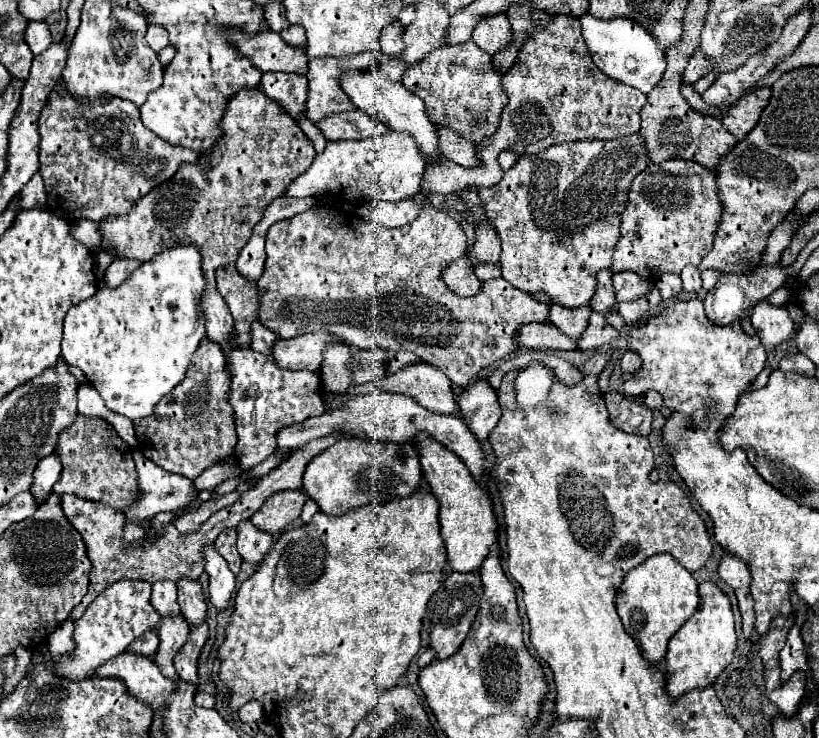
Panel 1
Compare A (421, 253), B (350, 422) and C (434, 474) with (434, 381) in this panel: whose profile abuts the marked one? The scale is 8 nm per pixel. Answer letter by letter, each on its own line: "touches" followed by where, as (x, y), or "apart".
A: touches (438, 369)
B: touches (419, 403)
C: apart

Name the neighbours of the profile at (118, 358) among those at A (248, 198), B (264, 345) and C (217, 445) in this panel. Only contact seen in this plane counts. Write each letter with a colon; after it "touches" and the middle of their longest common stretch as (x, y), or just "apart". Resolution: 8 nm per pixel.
A: touches (203, 271)
B: apart
C: touches (176, 385)

